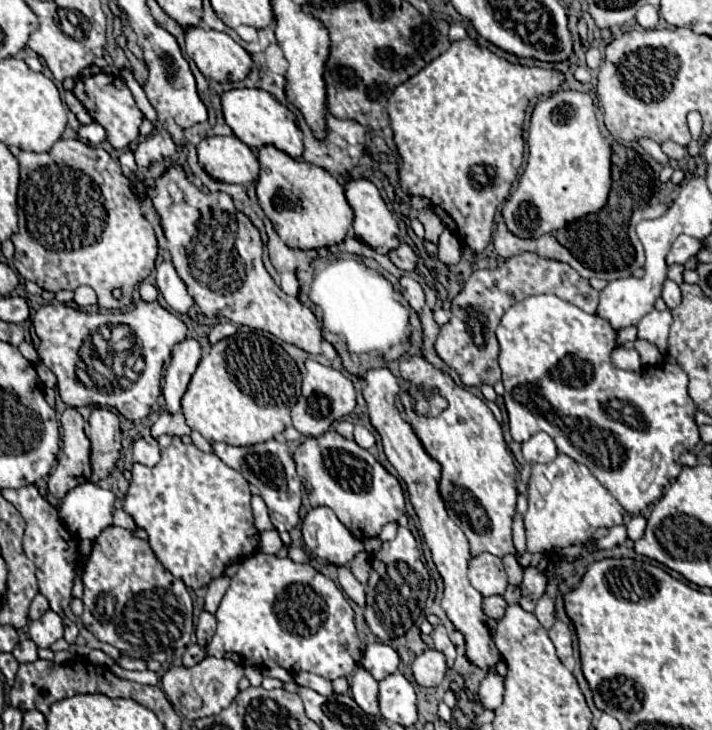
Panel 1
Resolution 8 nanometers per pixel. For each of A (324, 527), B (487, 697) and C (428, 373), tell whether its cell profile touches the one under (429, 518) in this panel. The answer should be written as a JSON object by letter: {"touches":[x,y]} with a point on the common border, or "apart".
{"A":"apart","B":{"touches":[495,663]},"C":{"touches":[437,481]}}

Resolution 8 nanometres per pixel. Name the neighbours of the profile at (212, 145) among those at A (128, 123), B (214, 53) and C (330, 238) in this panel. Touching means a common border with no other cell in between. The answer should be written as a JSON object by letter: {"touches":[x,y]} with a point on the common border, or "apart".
{"A":"apart","B":"apart","C":{"touches":[258,165]}}

